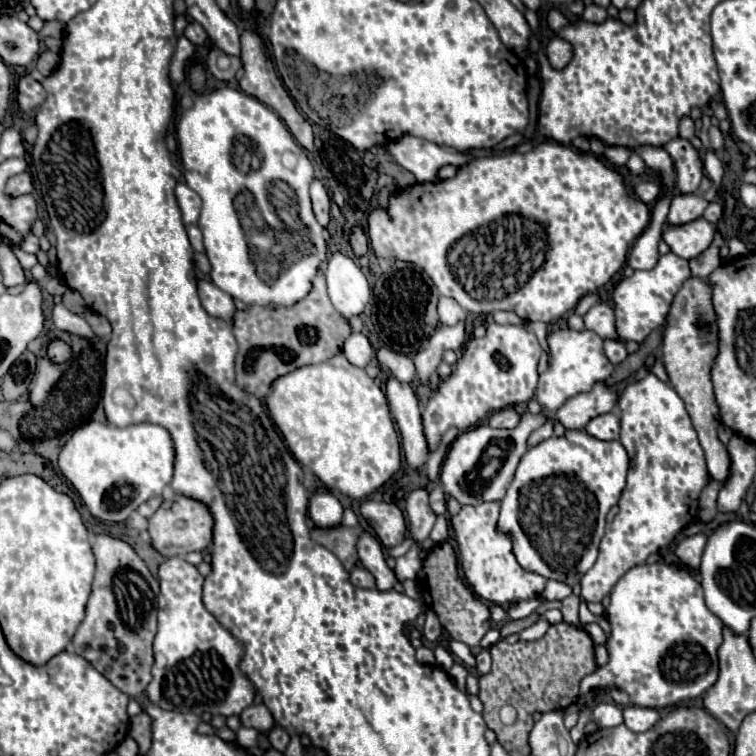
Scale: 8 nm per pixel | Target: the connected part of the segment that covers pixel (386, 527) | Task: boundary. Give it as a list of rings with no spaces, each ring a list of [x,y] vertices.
[[[365,499],[361,503],[361,515],[371,525],[379,541],[391,549],[399,545],[405,539],[407,527],[401,509],[395,503],[377,503],[371,499]]]

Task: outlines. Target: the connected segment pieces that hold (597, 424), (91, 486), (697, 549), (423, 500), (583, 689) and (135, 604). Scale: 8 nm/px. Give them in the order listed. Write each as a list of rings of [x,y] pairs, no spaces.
[[[605,413],[605,415],[597,415],[595,419],[591,419],[585,425],[585,431],[597,439],[603,441],[611,441],[611,439],[619,439],[619,417],[615,413]]]
[[[91,421],[83,427],[79,427],[69,441],[63,445],[59,453],[59,471],[61,475],[71,483],[71,487],[81,497],[83,505],[89,509],[89,513],[103,521],[103,523],[121,523],[125,521],[141,503],[145,503],[151,497],[161,495],[165,485],[171,483],[173,475],[173,461],[175,451],[171,443],[171,435],[167,429],[153,425],[153,423],[139,423],[131,427],[113,427],[107,423]]]
[[[697,533],[697,535],[691,535],[691,537],[685,537],[677,549],[675,549],[675,555],[691,569],[697,569],[699,563],[701,563],[701,555],[705,551],[705,545],[707,545],[707,535],[705,533]]]
[[[421,487],[417,491],[411,491],[405,499],[407,503],[407,515],[409,515],[409,533],[415,539],[427,537],[429,531],[435,525],[435,513],[429,507],[429,491],[427,487]]]
[[[657,561],[653,565],[631,567],[611,591],[607,621],[611,625],[611,635],[605,643],[609,649],[609,661],[581,679],[579,697],[587,695],[589,689],[599,685],[617,687],[631,697],[633,705],[661,709],[699,697],[715,683],[719,671],[717,649],[723,641],[723,621],[707,609],[703,587],[683,565],[667,565],[663,561]]]
[[[97,535],[93,539],[93,555],[97,561],[93,591],[85,619],[73,637],[73,651],[87,659],[117,689],[129,697],[137,697],[151,681],[151,643],[157,631],[159,583],[137,553],[121,539]]]

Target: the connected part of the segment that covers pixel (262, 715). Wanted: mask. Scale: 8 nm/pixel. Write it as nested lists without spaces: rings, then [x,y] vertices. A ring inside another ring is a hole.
[[[251,705],[251,707],[247,707],[241,715],[239,715],[239,719],[241,719],[241,725],[243,727],[253,727],[253,729],[257,729],[259,733],[267,733],[271,727],[273,727],[273,719],[271,719],[271,713],[267,711],[267,707],[263,707],[263,705]]]

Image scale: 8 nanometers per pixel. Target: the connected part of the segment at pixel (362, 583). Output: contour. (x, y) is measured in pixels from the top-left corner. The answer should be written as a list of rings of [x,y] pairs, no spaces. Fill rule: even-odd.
[[[353,567],[349,571],[349,581],[355,587],[363,587],[363,589],[373,589],[375,587],[375,577],[367,569],[363,569],[363,567]]]

